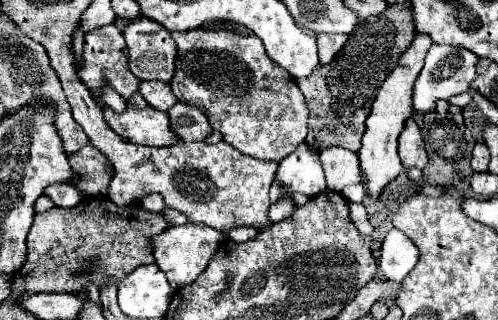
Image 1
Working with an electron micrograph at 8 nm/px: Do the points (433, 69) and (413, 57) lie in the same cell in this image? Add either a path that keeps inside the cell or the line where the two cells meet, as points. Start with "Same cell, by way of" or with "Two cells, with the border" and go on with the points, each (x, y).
Two cells, with the border (413, 115), (411, 111), (411, 89), (413, 89), (414, 82), (424, 67), (426, 54), (433, 43)

